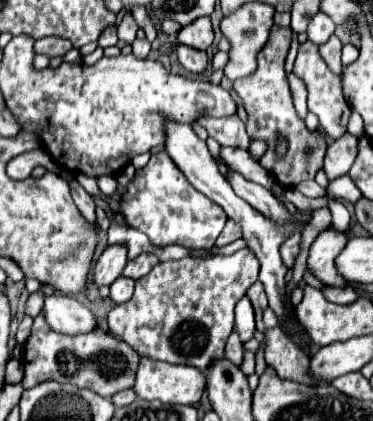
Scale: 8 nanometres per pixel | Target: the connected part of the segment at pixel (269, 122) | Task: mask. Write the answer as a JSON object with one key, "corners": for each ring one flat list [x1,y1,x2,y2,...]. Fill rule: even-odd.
{"corners":[[272,26,270,38,262,52,258,54,258,70,250,78,240,78,234,82,236,94,242,98,244,108,248,112,246,130,250,138,262,138,268,142,268,152,262,156,262,166,282,184,282,186,296,186,304,180,312,180,316,172,322,166,324,152,326,152,326,140,320,132,310,132,302,120,298,120,286,72,284,72,284,60,288,54,292,42,292,30,282,26],[278,138,284,138,288,142,288,152,284,156,276,154,276,142]]}

